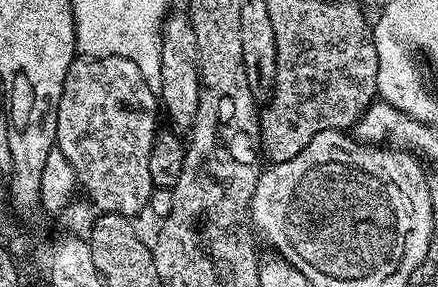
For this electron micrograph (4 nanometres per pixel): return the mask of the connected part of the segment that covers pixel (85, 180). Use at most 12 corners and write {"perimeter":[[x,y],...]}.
{"perimeter":[[121,56],[72,61],[56,148],[101,213],[149,207],[158,96]]}

